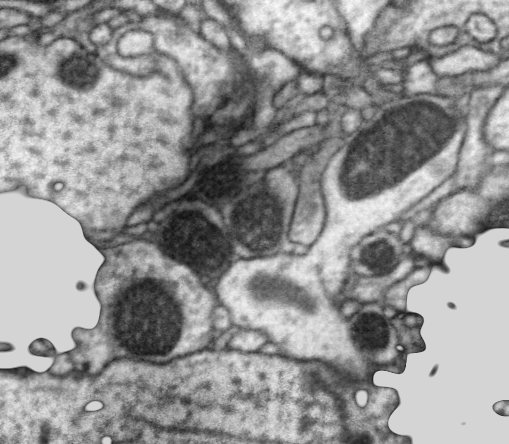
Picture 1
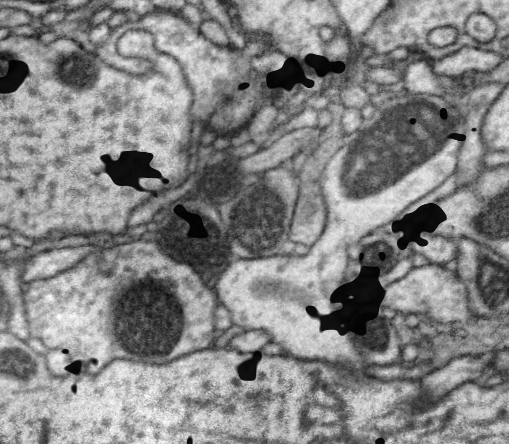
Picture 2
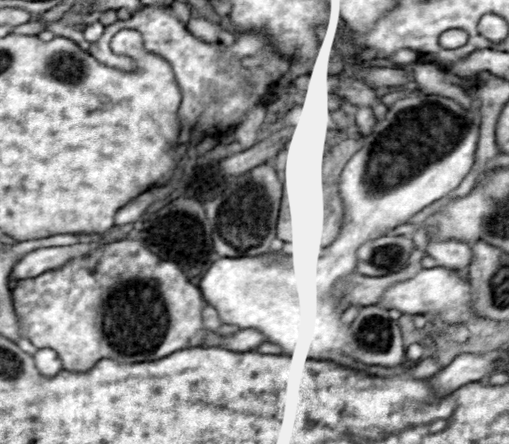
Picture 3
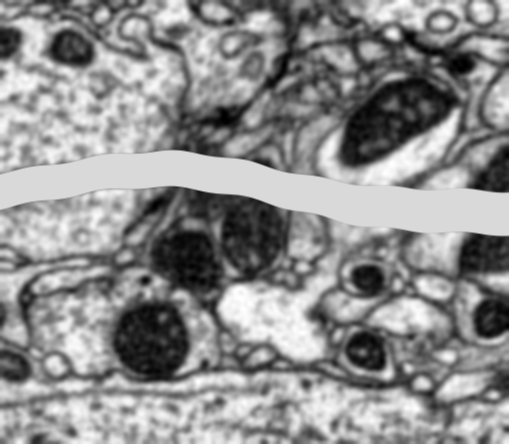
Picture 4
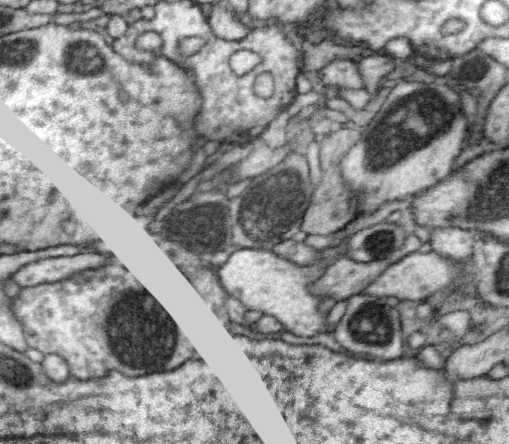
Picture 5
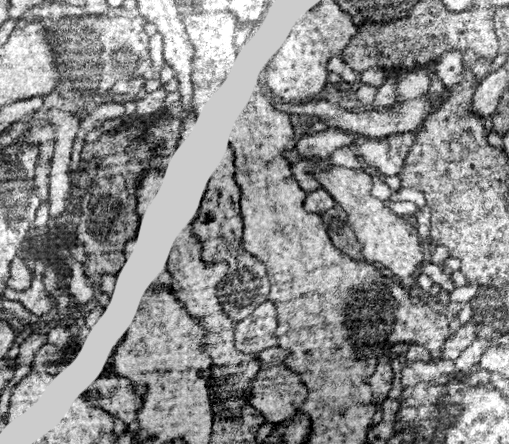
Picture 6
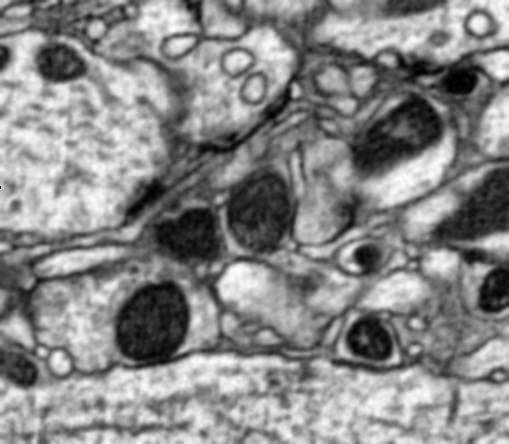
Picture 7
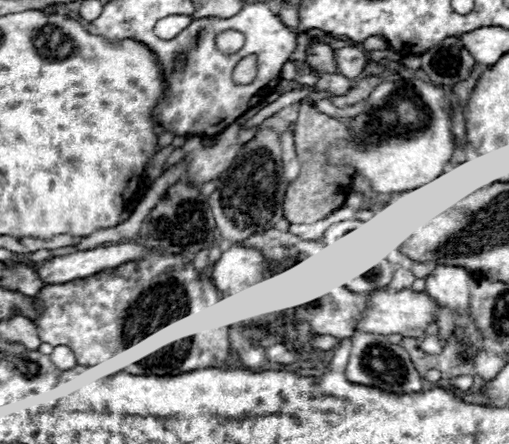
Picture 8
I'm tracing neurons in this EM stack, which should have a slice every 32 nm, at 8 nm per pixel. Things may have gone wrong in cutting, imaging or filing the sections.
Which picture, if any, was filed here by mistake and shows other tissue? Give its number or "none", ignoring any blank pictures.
6

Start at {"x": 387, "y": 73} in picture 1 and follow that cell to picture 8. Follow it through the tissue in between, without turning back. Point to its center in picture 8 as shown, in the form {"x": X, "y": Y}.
{"x": 351, "y": 61}

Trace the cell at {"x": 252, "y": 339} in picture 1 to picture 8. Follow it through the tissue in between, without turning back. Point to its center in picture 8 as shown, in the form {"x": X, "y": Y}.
{"x": 279, "y": 355}

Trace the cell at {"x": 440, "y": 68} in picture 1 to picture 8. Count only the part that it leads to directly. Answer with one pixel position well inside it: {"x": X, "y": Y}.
{"x": 487, "y": 44}

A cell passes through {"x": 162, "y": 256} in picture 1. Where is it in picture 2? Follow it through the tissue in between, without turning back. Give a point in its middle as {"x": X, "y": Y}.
{"x": 128, "y": 302}

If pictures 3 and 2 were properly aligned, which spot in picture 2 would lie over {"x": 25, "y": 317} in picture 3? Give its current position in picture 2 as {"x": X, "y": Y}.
{"x": 38, "y": 319}

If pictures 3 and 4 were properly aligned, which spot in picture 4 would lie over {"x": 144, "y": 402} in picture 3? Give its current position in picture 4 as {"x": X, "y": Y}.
{"x": 159, "y": 418}

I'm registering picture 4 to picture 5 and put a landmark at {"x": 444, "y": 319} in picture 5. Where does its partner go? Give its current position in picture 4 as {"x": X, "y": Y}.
{"x": 430, "y": 353}

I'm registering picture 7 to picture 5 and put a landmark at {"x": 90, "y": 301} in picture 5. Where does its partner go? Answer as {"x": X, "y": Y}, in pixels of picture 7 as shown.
{"x": 105, "y": 294}

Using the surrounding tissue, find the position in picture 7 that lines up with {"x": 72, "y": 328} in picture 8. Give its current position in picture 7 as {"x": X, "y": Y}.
{"x": 69, "y": 329}

